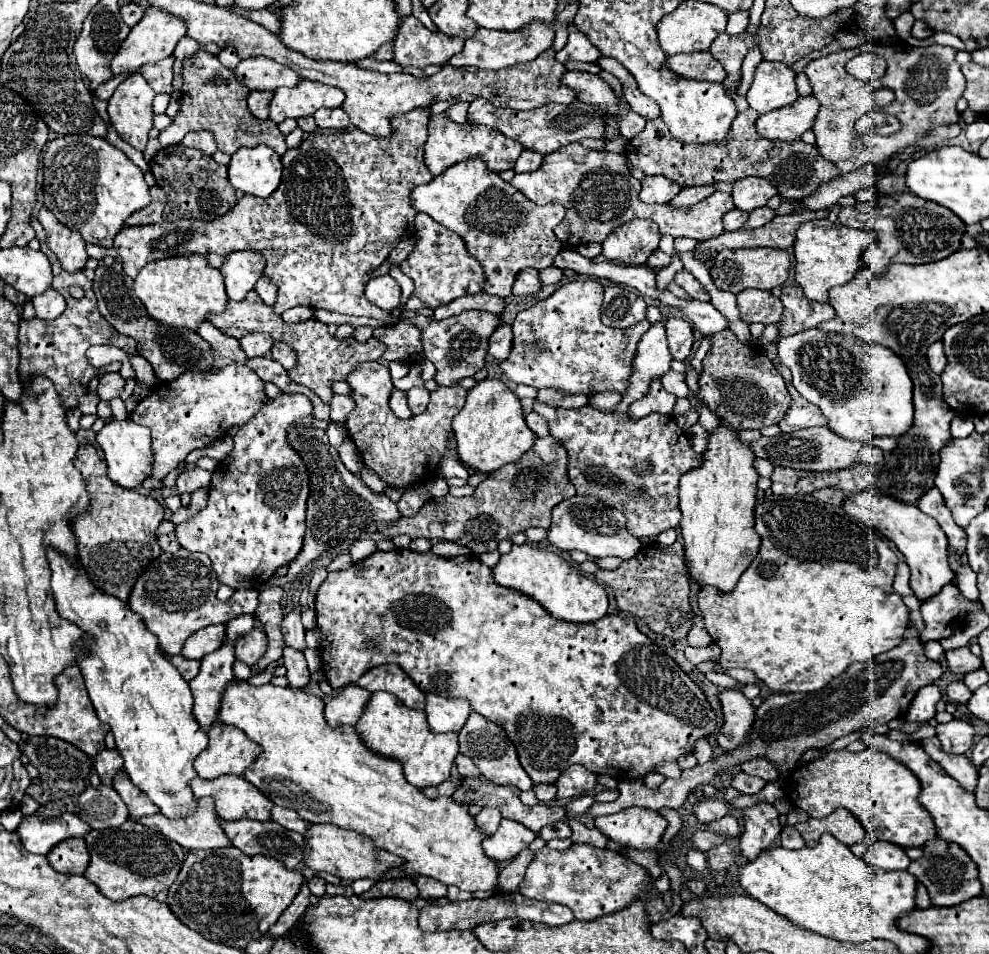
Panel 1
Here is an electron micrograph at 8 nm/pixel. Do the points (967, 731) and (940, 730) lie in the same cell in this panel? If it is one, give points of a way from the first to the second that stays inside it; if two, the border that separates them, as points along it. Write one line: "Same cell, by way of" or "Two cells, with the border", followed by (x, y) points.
Same cell, by way of (954, 730)

